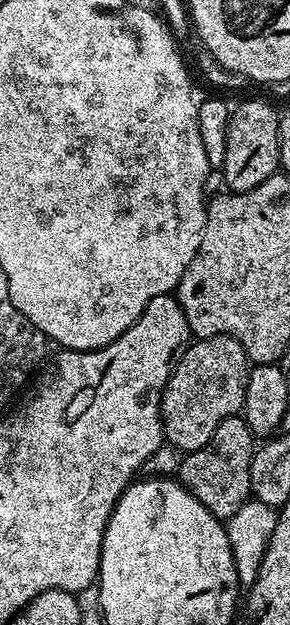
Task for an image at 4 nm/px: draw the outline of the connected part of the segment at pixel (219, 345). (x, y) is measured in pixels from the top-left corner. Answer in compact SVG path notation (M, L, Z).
M204 336L195 339L186 351L178 357L170 382L160 394L160 423L162 434L167 445L177 448L182 454L200 450L216 434L216 426L224 422L224 418L241 413L244 406L244 394L248 390L248 378L252 362L246 357L244 346L231 336Z

